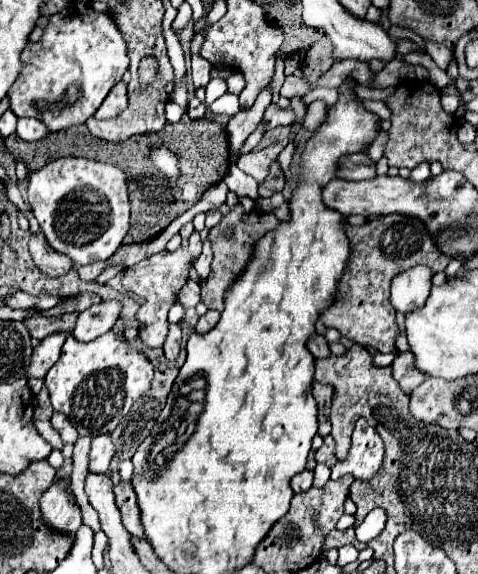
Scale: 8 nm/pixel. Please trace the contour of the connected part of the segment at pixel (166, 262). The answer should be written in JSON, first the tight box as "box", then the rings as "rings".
{"box":[122,233,202,347],"rings":[[[192,233],[190,235],[190,245],[188,247],[180,247],[176,251],[160,251],[156,255],[150,255],[146,259],[142,259],[136,265],[126,267],[126,273],[122,277],[122,287],[132,293],[138,295],[140,299],[144,299],[144,303],[140,305],[140,309],[136,311],[136,319],[140,323],[138,327],[138,337],[146,347],[162,347],[168,335],[168,309],[174,305],[174,299],[178,295],[178,291],[182,289],[182,285],[188,281],[188,265],[192,261],[198,259],[198,255],[202,253],[202,239],[200,233]]]}

